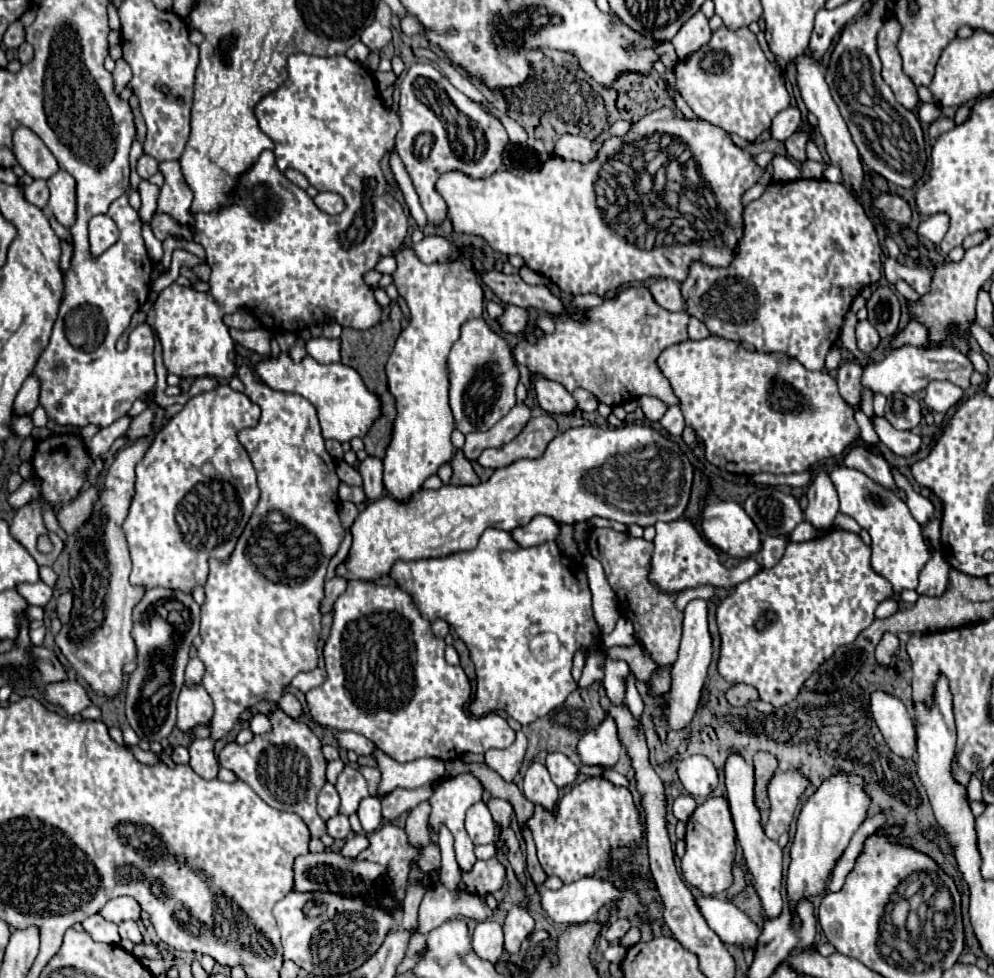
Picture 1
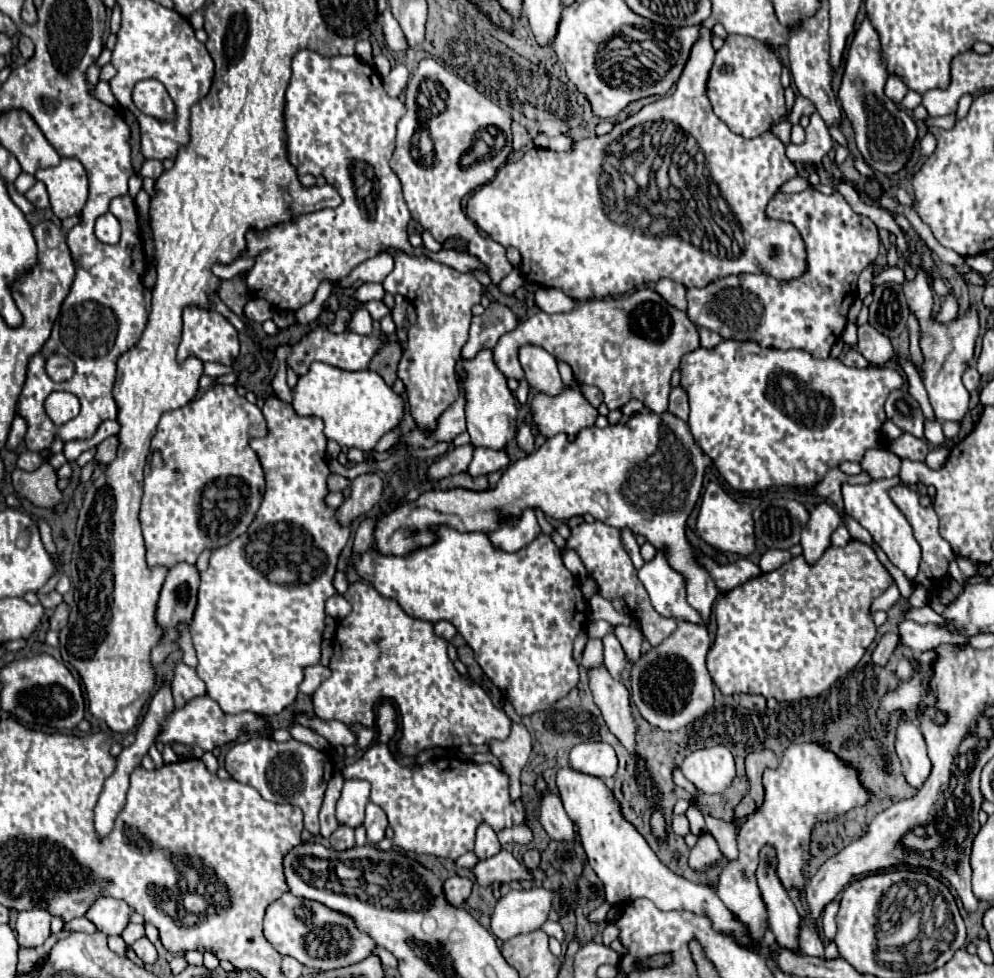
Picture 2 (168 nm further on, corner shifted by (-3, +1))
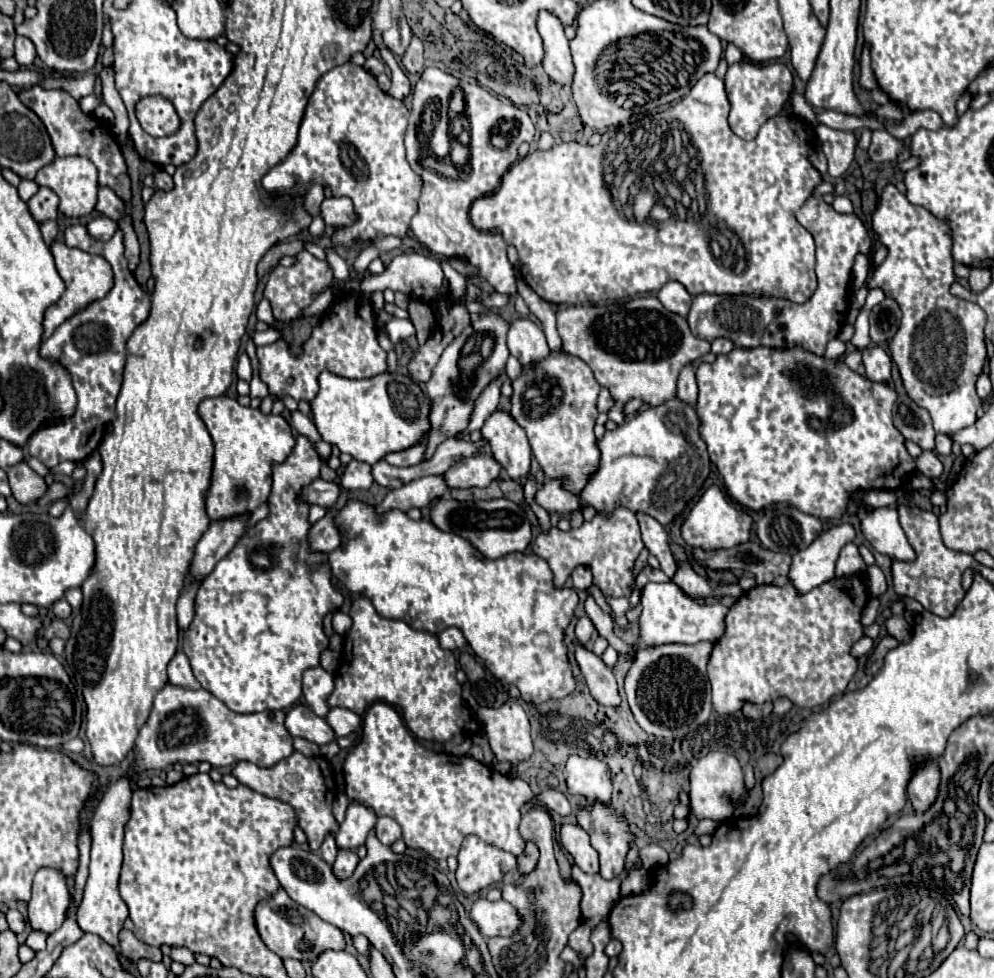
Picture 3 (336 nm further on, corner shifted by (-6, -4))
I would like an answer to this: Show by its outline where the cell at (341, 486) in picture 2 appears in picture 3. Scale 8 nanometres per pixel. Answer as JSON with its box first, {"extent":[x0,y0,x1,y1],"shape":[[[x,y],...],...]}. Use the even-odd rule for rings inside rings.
{"extent":[302,478,340,508],"shape":[[[318,478],[306,486],[306,492],[302,492],[302,496],[306,496],[310,504],[320,504],[324,508],[330,508],[340,496],[340,486],[336,482],[326,482]]]}

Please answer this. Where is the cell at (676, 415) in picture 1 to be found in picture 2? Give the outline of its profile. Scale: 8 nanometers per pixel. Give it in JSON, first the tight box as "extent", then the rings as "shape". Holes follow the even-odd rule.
{"extent":[669,385,689,421],"shape":[[[677,385],[677,387],[671,389],[669,411],[673,415],[677,415],[679,419],[683,419],[683,421],[687,421],[687,417],[689,417],[689,401],[687,401],[687,393],[683,391],[681,385]]]}

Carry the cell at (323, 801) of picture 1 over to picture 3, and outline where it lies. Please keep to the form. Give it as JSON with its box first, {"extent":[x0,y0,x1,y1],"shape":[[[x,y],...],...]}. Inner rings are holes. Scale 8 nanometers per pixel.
{"extent":[320,834,338,864],"shape":[[[332,834],[326,836],[326,840],[322,842],[322,848],[320,848],[320,854],[322,858],[328,862],[328,864],[334,864],[334,858],[336,858],[336,852],[338,852],[338,846],[336,846],[336,840]]]}

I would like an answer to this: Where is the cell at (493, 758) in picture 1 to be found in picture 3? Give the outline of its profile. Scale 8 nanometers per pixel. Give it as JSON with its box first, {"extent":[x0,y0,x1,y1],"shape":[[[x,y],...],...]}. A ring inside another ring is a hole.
{"extent":[476,700,532,766],"shape":[[[508,700],[500,708],[480,708],[476,716],[482,720],[482,728],[498,762],[510,762],[516,766],[532,756],[530,722],[516,700]]]}

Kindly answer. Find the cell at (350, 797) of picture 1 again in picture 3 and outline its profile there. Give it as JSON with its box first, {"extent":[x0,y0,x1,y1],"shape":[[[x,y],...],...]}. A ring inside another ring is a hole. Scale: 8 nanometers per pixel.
{"extent":[336,800,376,848],"shape":[[[350,800],[350,806],[346,810],[346,818],[340,824],[340,830],[336,834],[336,844],[340,848],[358,848],[366,842],[368,832],[374,828],[376,814],[372,808],[364,806],[358,800]]]}

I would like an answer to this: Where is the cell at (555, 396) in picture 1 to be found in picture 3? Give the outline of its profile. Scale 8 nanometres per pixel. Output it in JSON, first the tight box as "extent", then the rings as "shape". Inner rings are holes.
{"extent":[508,318,550,366],"shape":[[[528,318],[510,322],[508,348],[510,348],[510,354],[516,356],[522,366],[542,362],[550,356],[550,348],[546,344],[546,336],[544,336],[542,328],[536,326]]]}

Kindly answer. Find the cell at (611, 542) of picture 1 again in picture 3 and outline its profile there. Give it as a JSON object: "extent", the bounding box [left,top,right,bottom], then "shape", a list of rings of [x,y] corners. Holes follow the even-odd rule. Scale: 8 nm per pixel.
{"extent":[532,508,644,598],"shape":[[[616,508],[610,518],[596,514],[592,522],[584,522],[580,528],[570,530],[570,532],[552,528],[550,534],[540,534],[532,542],[534,554],[542,556],[548,562],[548,566],[552,568],[556,588],[562,588],[562,584],[568,580],[568,576],[574,570],[574,564],[582,564],[592,570],[594,584],[608,598],[630,596],[632,584],[634,584],[632,568],[634,568],[636,558],[642,548],[644,548],[644,544],[642,544],[640,532],[638,532],[638,520],[626,508]]]}

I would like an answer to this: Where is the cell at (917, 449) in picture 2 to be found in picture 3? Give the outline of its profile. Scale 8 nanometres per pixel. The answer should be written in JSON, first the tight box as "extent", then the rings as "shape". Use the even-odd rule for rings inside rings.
{"extent":[916,450,942,478],"shape":[[[924,450],[916,460],[916,468],[918,472],[922,472],[928,478],[938,478],[942,474],[942,462],[938,460],[938,456],[930,450]]]}

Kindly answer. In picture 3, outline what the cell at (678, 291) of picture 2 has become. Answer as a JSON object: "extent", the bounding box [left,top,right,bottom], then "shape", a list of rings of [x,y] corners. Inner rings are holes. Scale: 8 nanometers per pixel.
{"extent":[658,282,692,316],"shape":[[[668,282],[660,288],[658,292],[658,300],[664,304],[666,310],[680,314],[680,316],[688,316],[690,304],[692,304],[692,296],[686,292],[686,288],[680,282]]]}

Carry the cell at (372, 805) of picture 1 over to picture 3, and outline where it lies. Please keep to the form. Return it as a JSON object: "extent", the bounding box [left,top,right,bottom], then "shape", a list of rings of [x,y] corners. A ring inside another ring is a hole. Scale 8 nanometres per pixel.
{"extent":[376,816,400,846],"shape":[[[378,816],[376,820],[376,838],[384,844],[384,846],[390,846],[392,842],[396,842],[400,838],[400,828],[394,820],[390,820],[388,816]]]}

